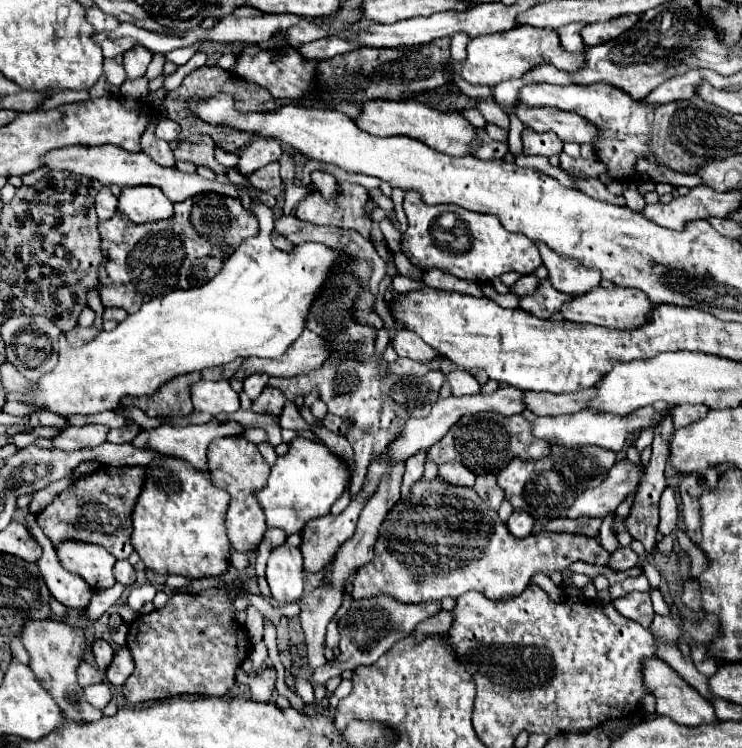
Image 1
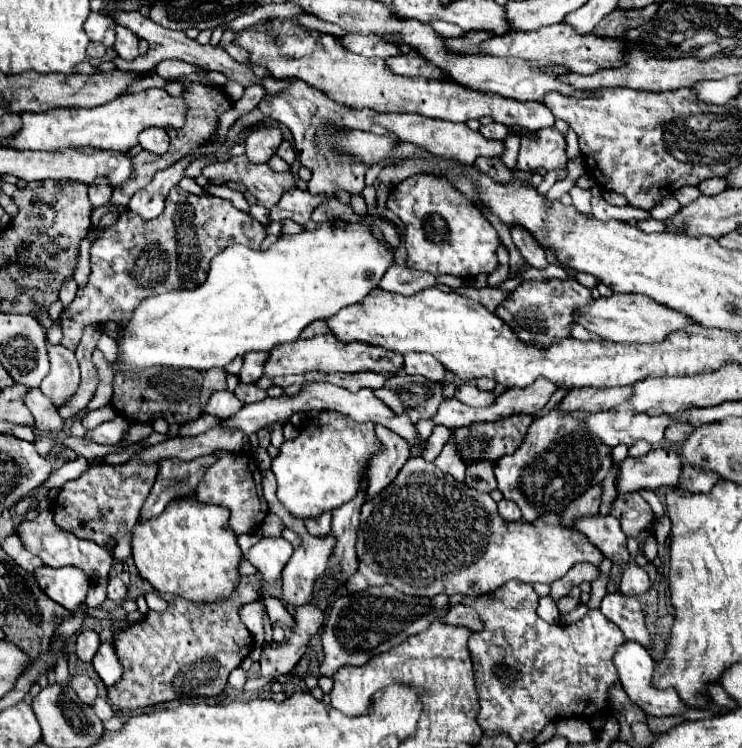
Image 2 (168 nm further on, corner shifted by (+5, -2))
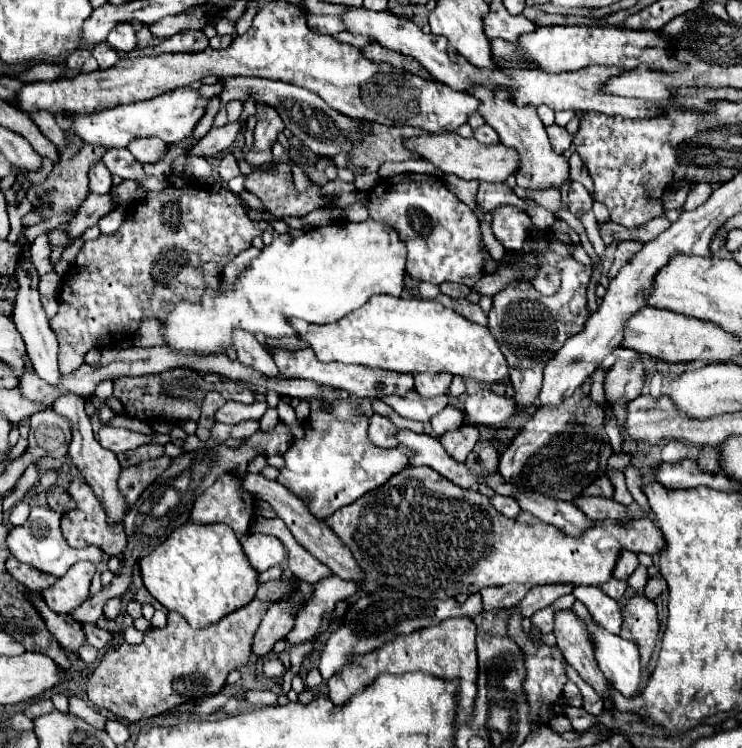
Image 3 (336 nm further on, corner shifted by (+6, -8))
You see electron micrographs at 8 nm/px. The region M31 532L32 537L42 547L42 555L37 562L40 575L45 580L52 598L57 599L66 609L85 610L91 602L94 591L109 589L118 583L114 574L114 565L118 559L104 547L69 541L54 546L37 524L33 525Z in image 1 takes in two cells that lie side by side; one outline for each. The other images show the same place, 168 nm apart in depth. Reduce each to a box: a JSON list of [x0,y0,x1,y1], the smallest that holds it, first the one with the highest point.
[[31,524,94,610],[55,542,118,591]]

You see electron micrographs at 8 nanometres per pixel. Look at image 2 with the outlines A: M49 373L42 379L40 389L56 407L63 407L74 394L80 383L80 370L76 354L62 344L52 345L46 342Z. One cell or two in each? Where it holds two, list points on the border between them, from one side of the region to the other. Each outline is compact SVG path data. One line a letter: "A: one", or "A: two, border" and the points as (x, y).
A: one

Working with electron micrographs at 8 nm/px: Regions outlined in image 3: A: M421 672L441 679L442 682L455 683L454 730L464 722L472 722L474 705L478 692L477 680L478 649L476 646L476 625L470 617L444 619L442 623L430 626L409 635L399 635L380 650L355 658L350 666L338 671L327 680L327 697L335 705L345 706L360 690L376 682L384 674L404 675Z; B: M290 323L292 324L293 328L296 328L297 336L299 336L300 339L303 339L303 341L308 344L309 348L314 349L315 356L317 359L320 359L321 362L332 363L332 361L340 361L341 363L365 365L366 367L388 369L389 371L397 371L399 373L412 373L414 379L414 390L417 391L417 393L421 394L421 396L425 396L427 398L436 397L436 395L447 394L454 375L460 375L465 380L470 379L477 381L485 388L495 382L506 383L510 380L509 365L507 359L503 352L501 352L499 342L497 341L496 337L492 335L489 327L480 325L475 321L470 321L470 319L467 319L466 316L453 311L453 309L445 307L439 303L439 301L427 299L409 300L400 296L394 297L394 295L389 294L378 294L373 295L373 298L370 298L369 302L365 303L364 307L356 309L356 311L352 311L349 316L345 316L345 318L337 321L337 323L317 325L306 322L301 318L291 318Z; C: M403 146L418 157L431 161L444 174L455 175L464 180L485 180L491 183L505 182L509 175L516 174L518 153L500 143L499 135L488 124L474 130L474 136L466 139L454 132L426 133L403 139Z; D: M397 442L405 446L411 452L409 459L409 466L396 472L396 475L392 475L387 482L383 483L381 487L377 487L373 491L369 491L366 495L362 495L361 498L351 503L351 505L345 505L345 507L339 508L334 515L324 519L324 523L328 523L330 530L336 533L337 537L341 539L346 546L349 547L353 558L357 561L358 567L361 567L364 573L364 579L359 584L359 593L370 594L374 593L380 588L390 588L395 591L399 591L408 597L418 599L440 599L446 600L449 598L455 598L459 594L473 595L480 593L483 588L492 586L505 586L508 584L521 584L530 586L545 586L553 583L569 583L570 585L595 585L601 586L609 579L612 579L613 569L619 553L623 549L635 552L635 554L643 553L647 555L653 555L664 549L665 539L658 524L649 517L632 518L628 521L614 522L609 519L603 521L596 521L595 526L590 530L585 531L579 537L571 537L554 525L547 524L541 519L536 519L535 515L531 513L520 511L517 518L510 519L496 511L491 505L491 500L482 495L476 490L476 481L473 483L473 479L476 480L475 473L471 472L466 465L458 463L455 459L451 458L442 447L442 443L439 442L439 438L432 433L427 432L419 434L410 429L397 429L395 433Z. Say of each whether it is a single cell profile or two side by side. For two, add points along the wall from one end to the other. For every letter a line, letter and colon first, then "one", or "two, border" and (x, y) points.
A: one
B: two, border (413, 374), (424, 371), (429, 373), (449, 373), (452, 376)
C: two, border (474, 136), (482, 144), (499, 142)
D: two, border (409, 466), (425, 465), (436, 470), (459, 486), (465, 488), (475, 487)

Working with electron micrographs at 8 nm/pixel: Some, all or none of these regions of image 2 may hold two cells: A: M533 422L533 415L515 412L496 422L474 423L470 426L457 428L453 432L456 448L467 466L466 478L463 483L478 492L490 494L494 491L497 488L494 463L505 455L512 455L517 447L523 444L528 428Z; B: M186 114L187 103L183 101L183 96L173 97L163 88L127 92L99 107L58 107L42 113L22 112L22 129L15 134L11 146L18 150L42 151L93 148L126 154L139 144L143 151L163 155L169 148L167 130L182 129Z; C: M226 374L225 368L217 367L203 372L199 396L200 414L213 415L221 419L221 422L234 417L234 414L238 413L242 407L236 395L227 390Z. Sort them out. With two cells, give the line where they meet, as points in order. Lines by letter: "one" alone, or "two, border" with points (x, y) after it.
A: two, border (493, 463), (489, 459), (483, 458), (473, 461), (467, 466)
B: two, border (166, 130), (157, 126), (146, 127), (137, 137), (139, 143)
C: two, border (226, 390), (216, 390), (209, 396), (204, 406), (205, 412)

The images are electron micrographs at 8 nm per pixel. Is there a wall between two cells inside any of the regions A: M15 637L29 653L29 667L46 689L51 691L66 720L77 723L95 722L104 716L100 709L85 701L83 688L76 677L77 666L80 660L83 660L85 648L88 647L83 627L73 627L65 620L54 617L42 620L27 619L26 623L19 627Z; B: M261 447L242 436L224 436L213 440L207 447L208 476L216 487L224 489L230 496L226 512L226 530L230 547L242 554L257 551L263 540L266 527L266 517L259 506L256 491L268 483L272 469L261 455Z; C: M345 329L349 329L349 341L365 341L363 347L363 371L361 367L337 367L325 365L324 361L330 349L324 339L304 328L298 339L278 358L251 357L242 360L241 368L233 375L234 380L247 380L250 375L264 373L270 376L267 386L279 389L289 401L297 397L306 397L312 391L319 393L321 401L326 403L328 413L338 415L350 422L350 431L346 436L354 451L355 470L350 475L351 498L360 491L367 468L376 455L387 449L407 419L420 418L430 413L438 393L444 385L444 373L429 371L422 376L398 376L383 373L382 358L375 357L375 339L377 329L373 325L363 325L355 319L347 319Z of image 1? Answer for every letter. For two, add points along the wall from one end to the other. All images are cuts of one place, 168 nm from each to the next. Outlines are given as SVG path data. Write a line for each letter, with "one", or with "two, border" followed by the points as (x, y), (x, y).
A: one
B: one
C: two, border (323, 364), (309, 372), (295, 376), (270, 378)

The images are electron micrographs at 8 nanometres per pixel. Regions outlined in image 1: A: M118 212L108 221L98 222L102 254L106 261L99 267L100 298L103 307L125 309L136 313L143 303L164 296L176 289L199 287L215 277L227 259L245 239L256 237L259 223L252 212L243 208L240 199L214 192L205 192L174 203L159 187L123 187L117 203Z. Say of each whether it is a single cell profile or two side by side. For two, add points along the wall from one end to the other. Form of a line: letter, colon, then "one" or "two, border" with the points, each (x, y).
A: two, border (174, 203), (173, 213), (167, 218), (142, 223), (133, 223), (122, 213), (117, 212)

